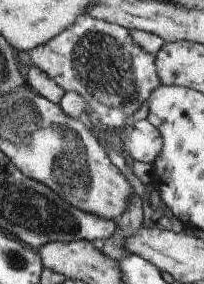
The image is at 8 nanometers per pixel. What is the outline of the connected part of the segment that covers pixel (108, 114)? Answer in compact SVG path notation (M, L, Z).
M90 16L78 17L52 41L28 53L34 66L64 91L84 97L92 114L111 127L123 126L161 84L155 56L134 43L130 30Z

